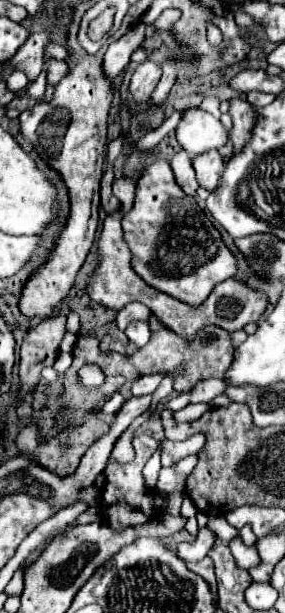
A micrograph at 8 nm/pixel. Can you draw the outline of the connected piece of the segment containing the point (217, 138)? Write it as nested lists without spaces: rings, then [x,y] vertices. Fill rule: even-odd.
[[[187,107],[177,127],[177,141],[189,155],[201,155],[211,149],[221,149],[229,141],[229,131],[219,119],[201,109]]]

